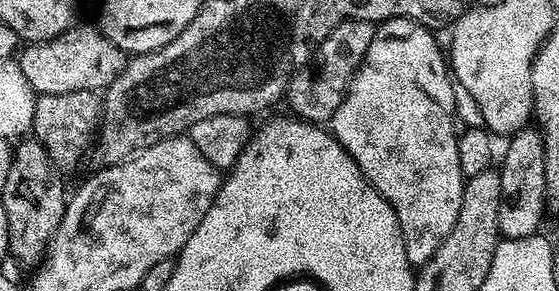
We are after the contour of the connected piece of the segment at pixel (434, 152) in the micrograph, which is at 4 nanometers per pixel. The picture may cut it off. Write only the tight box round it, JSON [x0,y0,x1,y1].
[332,18,464,266]

